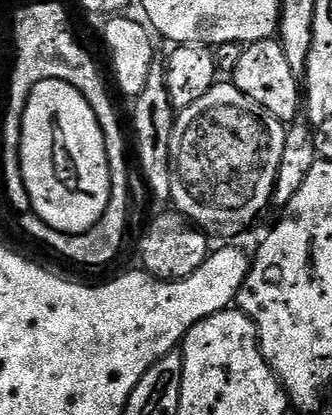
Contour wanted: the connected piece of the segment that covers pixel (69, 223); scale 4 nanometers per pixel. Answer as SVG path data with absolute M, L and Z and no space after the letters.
M42 78L29 94L28 102L20 114L18 123L18 149L20 151L20 171L28 199L32 205L31 213L40 217L41 223L54 228L63 234L85 234L106 212L106 204L110 200L110 168L106 160L106 140L102 136L102 128L98 124L98 116L94 116L94 108L90 108L89 95L83 94L71 82L63 82L57 78Z

